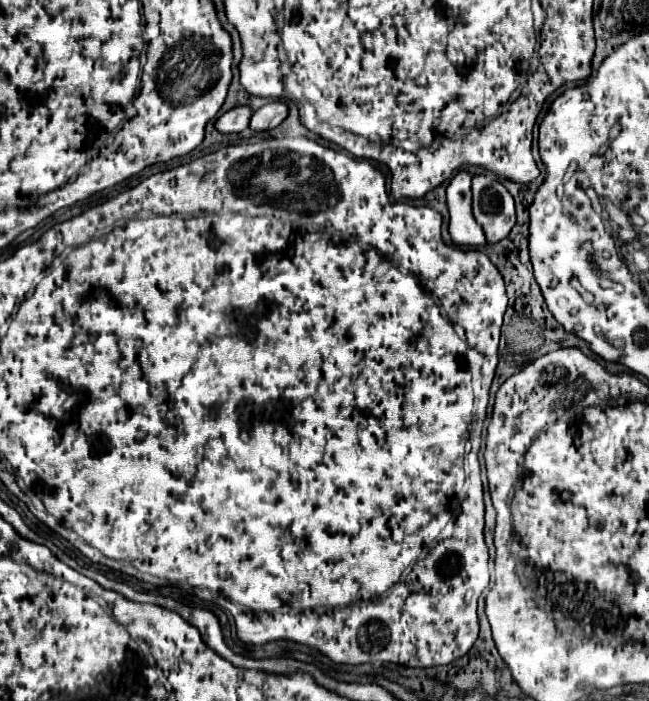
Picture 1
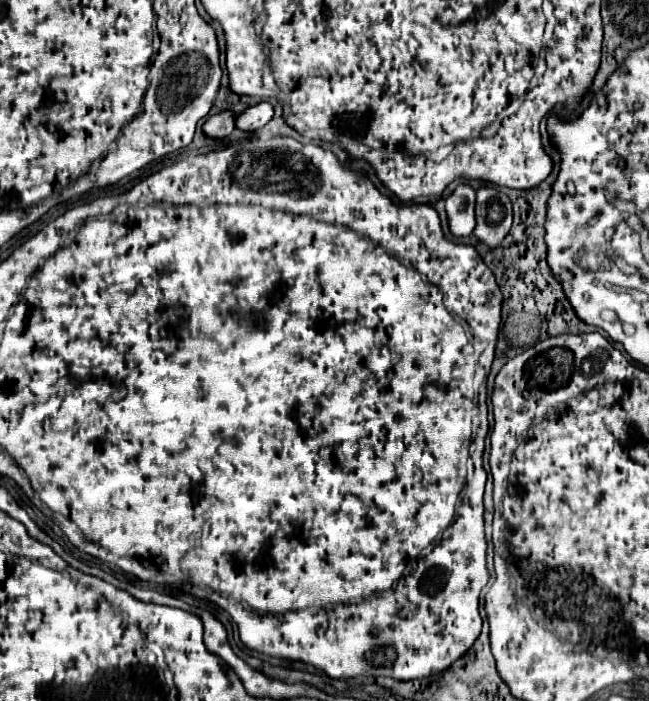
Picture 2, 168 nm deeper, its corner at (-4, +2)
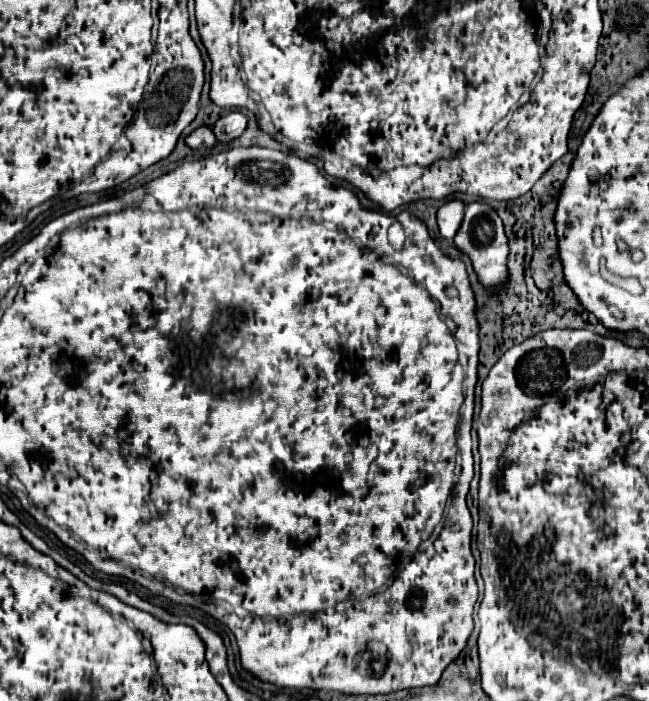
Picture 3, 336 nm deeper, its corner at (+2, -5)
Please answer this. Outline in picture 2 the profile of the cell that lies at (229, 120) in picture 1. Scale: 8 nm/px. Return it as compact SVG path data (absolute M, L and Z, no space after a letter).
M231 111L217 113L203 123L203 133L211 139L225 139L227 135L233 133L233 129L235 129L235 113Z

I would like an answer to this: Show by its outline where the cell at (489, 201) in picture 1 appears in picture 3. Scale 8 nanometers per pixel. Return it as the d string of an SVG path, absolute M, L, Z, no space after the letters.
M473 202L467 206L465 210L465 218L463 224L455 236L455 244L461 252L465 252L471 262L473 268L479 276L479 282L491 290L495 288L499 282L507 280L507 254L509 254L509 246L507 246L507 236L503 232L503 222L499 216L495 216L495 212L491 210L489 204L485 202Z

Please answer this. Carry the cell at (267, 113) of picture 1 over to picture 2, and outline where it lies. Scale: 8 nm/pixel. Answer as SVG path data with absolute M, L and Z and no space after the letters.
M263 101L263 103L247 107L243 113L239 113L235 117L235 127L241 131L255 131L255 129L263 127L265 123L269 123L271 117L273 117L273 107Z

